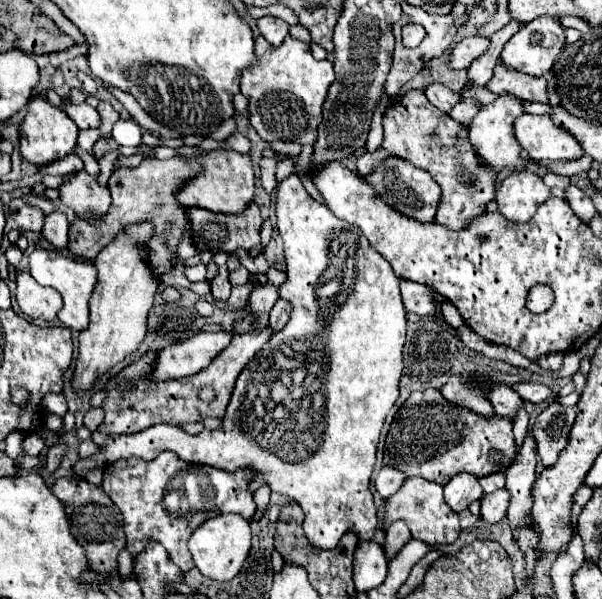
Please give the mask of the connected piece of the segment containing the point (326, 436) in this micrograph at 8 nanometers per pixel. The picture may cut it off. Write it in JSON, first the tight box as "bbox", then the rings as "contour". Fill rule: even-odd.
{"bbox":[75,174,405,550],"contour":[[[297,174],[287,176],[277,184],[277,230],[285,242],[285,260],[287,260],[287,282],[281,284],[279,296],[289,300],[293,304],[293,312],[287,324],[276,333],[269,341],[269,347],[277,350],[277,356],[281,358],[275,364],[297,364],[295,370],[277,370],[277,378],[283,378],[289,374],[289,380],[297,380],[293,390],[287,388],[291,396],[291,408],[257,408],[257,380],[263,382],[263,376],[257,376],[257,356],[241,370],[237,376],[227,412],[221,420],[221,426],[215,430],[203,430],[201,434],[187,434],[181,428],[159,424],[151,426],[145,432],[119,436],[113,434],[109,440],[101,446],[103,452],[77,460],[75,462],[75,474],[81,476],[89,468],[101,468],[109,462],[115,462],[119,458],[137,456],[143,460],[157,458],[163,450],[175,452],[185,462],[195,464],[207,464],[219,470],[235,472],[237,468],[249,470],[253,474],[249,482],[249,490],[257,492],[261,486],[269,486],[271,492],[281,492],[293,500],[299,502],[301,508],[305,508],[305,536],[309,542],[321,550],[331,550],[337,546],[339,538],[353,530],[359,534],[361,540],[371,540],[377,528],[377,516],[375,516],[375,504],[373,496],[369,492],[369,476],[375,466],[375,450],[379,442],[379,432],[383,428],[385,416],[391,410],[391,406],[399,398],[399,376],[403,372],[403,346],[405,346],[405,308],[399,296],[399,278],[391,270],[389,262],[377,254],[367,238],[357,230],[357,226],[349,226],[347,222],[341,222],[327,206],[317,202],[307,194]],[[329,268],[331,274],[337,274],[337,290],[317,290],[319,284],[323,284],[323,272]],[[287,345],[287,352],[301,350],[301,356],[287,356],[283,354],[281,346]],[[305,360],[305,368],[297,362]],[[277,454],[293,454],[293,460],[301,462],[285,462]]]}

